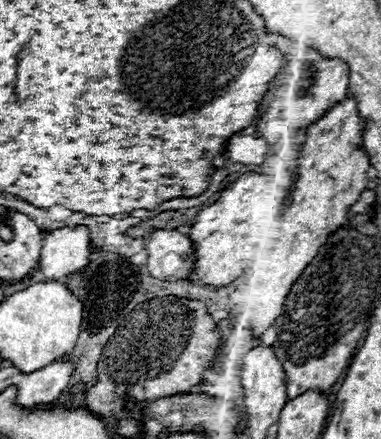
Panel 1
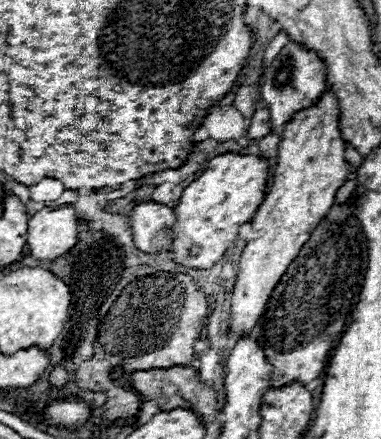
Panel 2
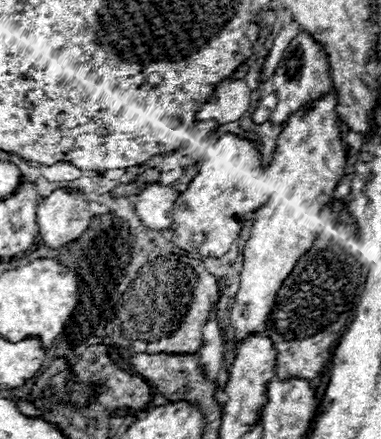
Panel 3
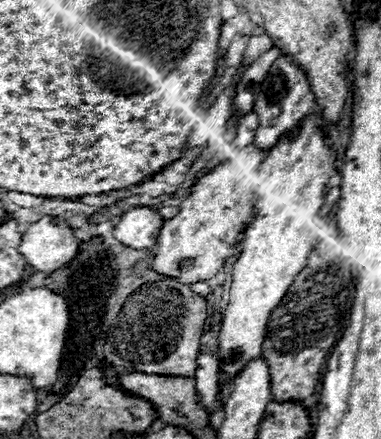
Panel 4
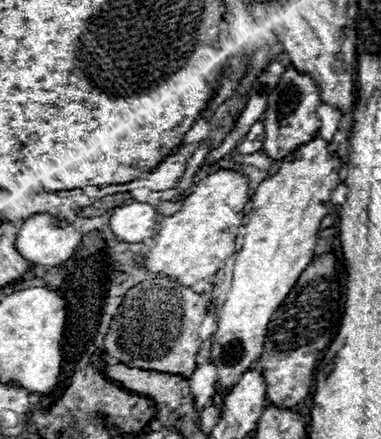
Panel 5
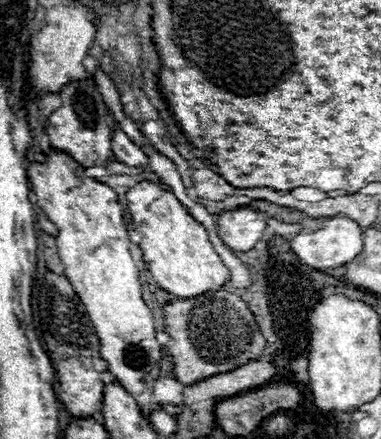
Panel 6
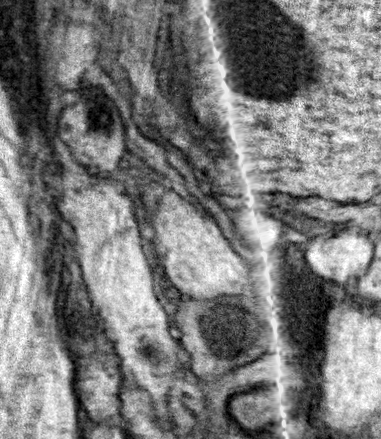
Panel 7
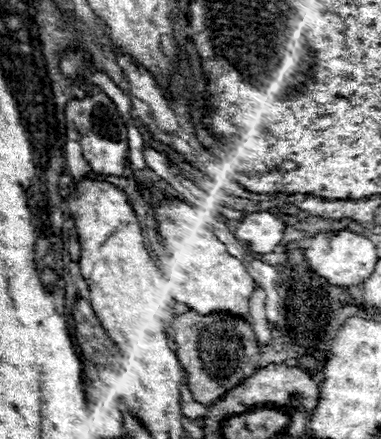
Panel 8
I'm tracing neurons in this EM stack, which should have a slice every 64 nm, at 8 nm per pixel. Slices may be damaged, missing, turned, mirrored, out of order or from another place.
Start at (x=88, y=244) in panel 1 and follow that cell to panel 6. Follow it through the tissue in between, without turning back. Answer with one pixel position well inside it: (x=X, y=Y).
(x=334, y=245)

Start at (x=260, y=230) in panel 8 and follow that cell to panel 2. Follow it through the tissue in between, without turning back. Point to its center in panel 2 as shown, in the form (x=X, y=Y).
(x=148, y=222)

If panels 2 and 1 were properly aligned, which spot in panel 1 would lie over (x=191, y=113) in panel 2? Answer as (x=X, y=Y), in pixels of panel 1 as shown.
(x=206, y=142)

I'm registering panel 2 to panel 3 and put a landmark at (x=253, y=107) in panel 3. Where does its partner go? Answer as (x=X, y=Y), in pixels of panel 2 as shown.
(x=245, y=128)

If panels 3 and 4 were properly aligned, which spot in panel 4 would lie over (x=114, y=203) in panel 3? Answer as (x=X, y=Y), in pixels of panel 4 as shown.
(x=102, y=226)

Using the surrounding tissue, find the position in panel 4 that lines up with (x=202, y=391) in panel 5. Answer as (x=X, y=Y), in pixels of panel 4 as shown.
(x=205, y=396)

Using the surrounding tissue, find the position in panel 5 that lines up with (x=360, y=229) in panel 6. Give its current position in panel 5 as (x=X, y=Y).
(x=15, y=230)

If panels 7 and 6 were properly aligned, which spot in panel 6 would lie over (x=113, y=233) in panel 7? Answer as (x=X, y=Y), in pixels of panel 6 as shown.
(x=102, y=238)

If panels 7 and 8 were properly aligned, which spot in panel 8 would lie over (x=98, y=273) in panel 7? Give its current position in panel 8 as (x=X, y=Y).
(x=99, y=272)

